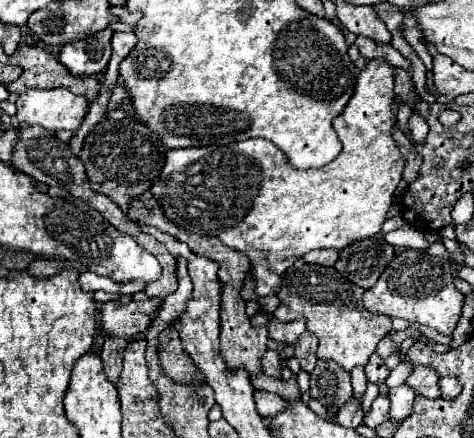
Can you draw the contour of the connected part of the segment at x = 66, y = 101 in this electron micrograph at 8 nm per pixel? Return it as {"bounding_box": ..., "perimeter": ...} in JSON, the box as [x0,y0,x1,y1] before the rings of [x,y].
{"bounding_box":[17,88,89,132],"perimeter":[[[65,88],[27,90],[17,100],[17,118],[21,124],[39,124],[47,130],[75,132],[89,108],[85,96],[75,96]]]}

